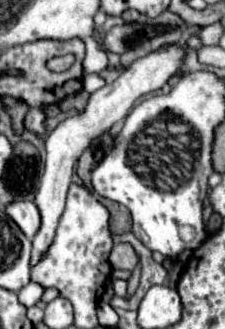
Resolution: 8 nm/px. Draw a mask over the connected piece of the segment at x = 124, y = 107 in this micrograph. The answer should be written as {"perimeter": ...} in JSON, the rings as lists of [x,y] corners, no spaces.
{"perimeter":[[[166,46],[162,50],[156,50],[152,54],[148,54],[146,58],[138,58],[136,62],[132,62],[122,76],[112,82],[106,84],[104,88],[96,90],[94,94],[90,94],[90,100],[86,104],[86,110],[74,116],[68,116],[64,122],[58,124],[56,130],[52,130],[46,136],[45,146],[48,150],[48,158],[45,160],[44,171],[39,177],[39,184],[36,188],[36,206],[42,214],[42,226],[38,230],[38,234],[34,236],[34,248],[32,248],[32,266],[36,266],[42,260],[42,254],[46,252],[46,246],[50,246],[50,242],[54,240],[54,230],[58,228],[58,220],[64,212],[64,202],[66,202],[66,194],[68,188],[72,184],[72,174],[74,174],[74,164],[80,158],[80,154],[90,146],[90,142],[100,136],[102,132],[106,132],[108,128],[112,128],[116,122],[124,120],[126,114],[130,112],[130,108],[134,106],[134,102],[140,96],[152,94],[162,90],[162,86],[168,82],[168,78],[176,72],[176,68],[180,66],[180,62],[184,60],[184,50],[180,46]]]}

